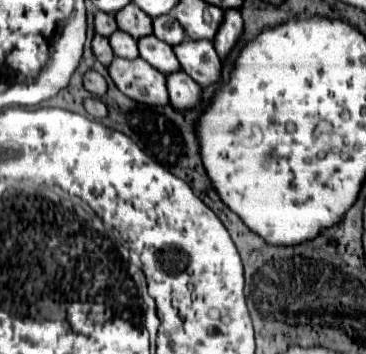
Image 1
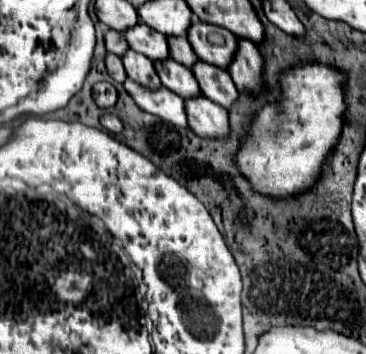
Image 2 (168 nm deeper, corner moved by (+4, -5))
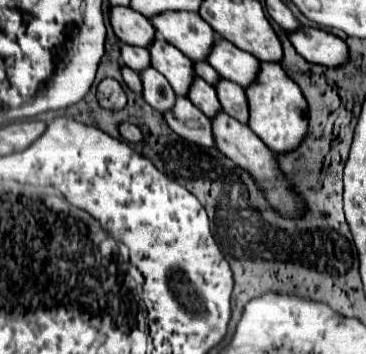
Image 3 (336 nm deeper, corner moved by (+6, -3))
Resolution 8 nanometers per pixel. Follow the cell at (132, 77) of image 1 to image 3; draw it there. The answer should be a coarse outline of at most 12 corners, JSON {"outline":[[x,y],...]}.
{"outline":[[177,96],[165,120],[181,138],[215,146],[211,120]]}

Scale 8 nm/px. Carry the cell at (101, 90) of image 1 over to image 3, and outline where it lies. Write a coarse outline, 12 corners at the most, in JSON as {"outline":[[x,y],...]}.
{"outline":[[105,78],[97,100],[107,110],[121,110],[127,96],[121,84]]}

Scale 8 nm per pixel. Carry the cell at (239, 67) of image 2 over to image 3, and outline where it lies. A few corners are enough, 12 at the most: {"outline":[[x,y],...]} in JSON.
{"outline":[[263,62],[247,88],[249,128],[275,152],[305,140],[301,88]]}

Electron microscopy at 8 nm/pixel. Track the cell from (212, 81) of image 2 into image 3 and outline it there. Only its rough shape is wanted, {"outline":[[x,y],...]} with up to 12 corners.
{"outline":[[221,80],[217,96],[223,110],[247,124],[249,106],[245,90]]}

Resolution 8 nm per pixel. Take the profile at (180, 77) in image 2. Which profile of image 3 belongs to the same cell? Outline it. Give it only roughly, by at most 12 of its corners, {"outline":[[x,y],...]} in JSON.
{"outline":[[201,78],[189,100],[209,118],[221,112],[217,90]]}

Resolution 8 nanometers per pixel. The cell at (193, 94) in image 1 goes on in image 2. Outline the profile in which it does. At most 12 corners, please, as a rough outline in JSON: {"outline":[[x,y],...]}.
{"outline":[[205,96],[185,100],[189,128],[203,138],[229,132],[227,110]]}

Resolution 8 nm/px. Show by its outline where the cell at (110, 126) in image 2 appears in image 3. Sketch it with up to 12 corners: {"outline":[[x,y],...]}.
{"outline":[[123,122],[119,132],[129,142],[141,140],[141,130]]}

